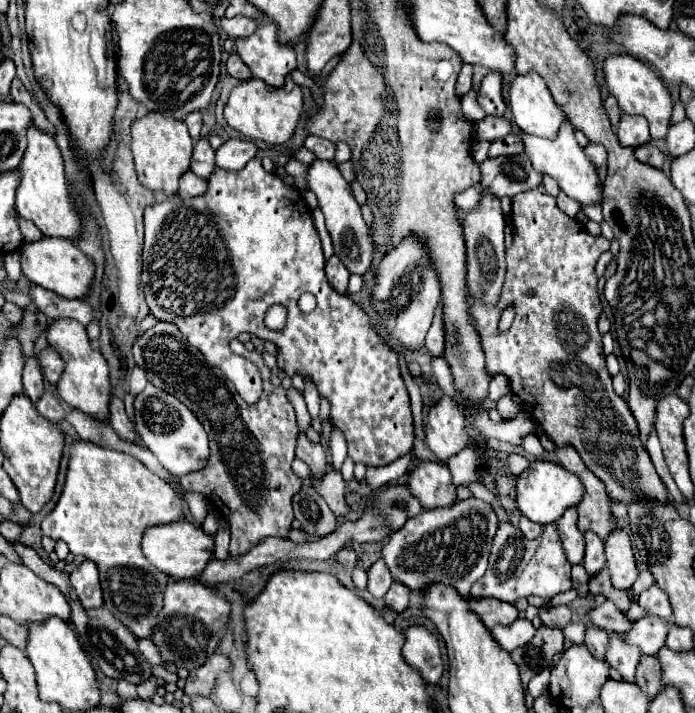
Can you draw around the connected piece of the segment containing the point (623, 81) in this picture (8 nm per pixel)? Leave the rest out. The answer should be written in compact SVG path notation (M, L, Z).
M608 55L602 63L604 73L604 85L610 95L618 99L618 105L624 113L630 115L644 115L650 123L650 135L654 139L662 139L670 127L670 111L672 111L672 99L668 93L668 87L664 87L662 79L654 75L654 71L642 63L640 59L634 59L630 55Z

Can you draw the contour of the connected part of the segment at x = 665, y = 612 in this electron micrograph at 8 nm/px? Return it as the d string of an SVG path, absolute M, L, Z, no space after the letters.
M656 583L638 597L638 603L644 609L648 609L648 613L652 613L652 615L658 615L664 619L670 619L670 615L672 615L668 597L664 595L664 591L660 591L660 587L656 587Z

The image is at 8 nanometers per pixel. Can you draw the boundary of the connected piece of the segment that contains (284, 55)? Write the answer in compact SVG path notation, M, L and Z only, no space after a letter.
M272 21L260 23L250 37L238 37L236 51L250 67L252 77L272 87L282 87L288 73L296 69L294 47L290 43L280 43L278 27Z

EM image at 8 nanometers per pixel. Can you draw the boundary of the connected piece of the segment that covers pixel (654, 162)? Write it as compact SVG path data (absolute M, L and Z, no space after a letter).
M646 143L646 145L636 147L636 149L634 149L634 155L636 155L636 159L640 159L640 161L652 165L652 167L658 167L658 169L660 169L662 163L664 163L664 153L662 153L658 147L654 147L652 143Z

